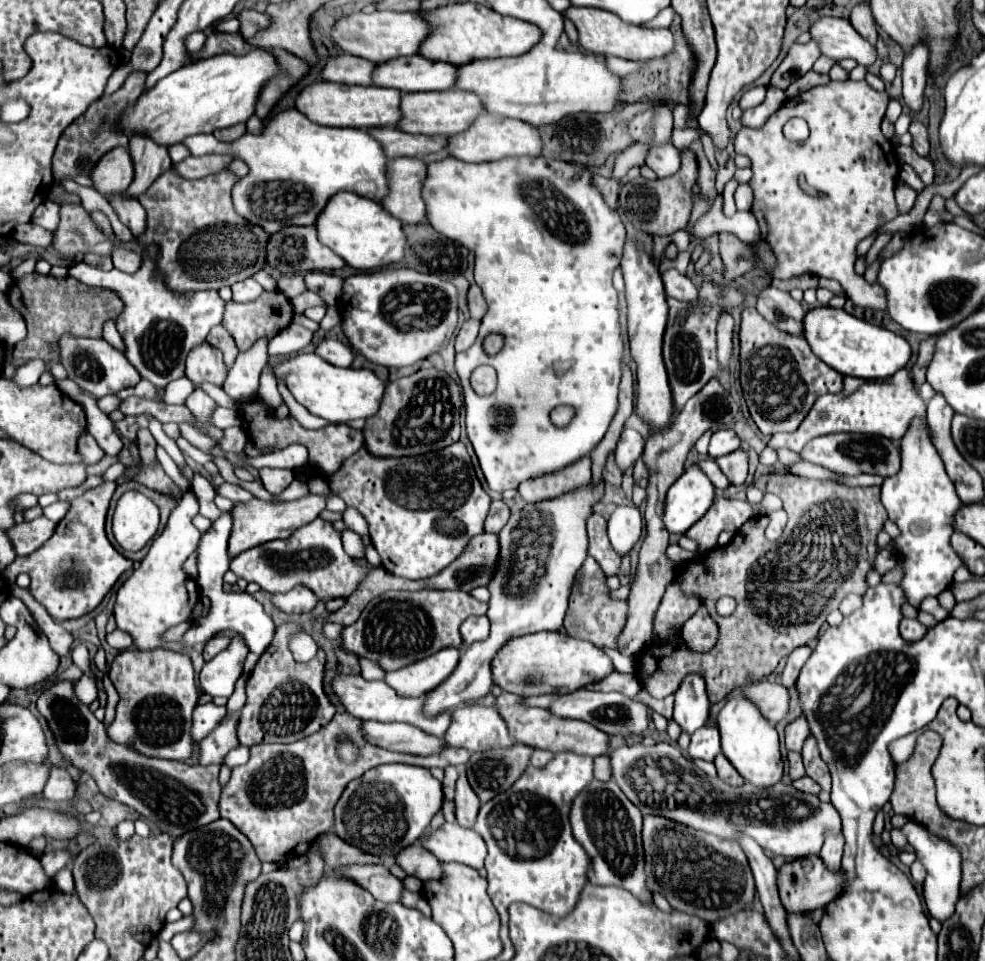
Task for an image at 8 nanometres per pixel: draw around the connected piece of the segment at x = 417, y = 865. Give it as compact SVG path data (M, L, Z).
M419 842L411 844L409 848L403 848L397 854L395 864L403 868L409 876L415 876L419 880L441 878L441 862L433 854L429 854L425 848L421 848Z

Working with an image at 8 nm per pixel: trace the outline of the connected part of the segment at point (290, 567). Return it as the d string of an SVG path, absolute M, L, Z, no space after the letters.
M321 518L297 528L287 540L273 540L245 550L231 560L231 570L247 582L257 582L267 592L287 592L297 584L305 584L321 600L349 596L365 576L365 568L351 562L343 550L341 532Z

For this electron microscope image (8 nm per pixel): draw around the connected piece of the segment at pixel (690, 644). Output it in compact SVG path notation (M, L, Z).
M701 606L681 628L683 640L687 648L693 648L693 652L709 652L713 644L717 642L719 628L717 622L709 616L707 608Z

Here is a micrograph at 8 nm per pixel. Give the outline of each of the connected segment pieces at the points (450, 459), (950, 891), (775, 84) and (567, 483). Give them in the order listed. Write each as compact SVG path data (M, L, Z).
M455 442L439 452L429 452L421 456L373 456L365 450L357 450L349 456L341 468L333 474L323 474L319 470L309 470L309 476L321 476L327 480L329 488L345 500L347 506L357 508L369 522L369 536L375 550L381 556L381 564L387 572L409 578L409 580L423 580L435 576L443 568L447 568L465 548L465 544L483 532L483 522L489 512L489 494L481 488L479 478L475 476L471 456L463 442Z
M909 820L901 830L905 832L909 844L917 850L917 858L927 868L927 878L925 878L925 884L923 884L923 898L925 898L927 910L929 910L929 914L933 918L937 918L939 922L945 922L949 916L953 916L955 904L959 900L961 856L959 856L959 852L947 840L937 840L933 834L927 832L925 826L921 826L917 822L911 822Z
M809 40L807 44L799 44L799 46L791 46L789 54L785 56L785 60L779 64L779 68L773 72L771 80L769 80L769 88L781 88L785 90L789 84L793 84L797 78L801 78L803 74L807 74L813 66L813 62L821 56L821 48L817 42Z
M583 456L577 462L569 464L567 468L521 482L517 490L525 502L539 502L545 498L555 498L565 492L571 492L573 488L579 488L589 480L591 480L591 458Z

